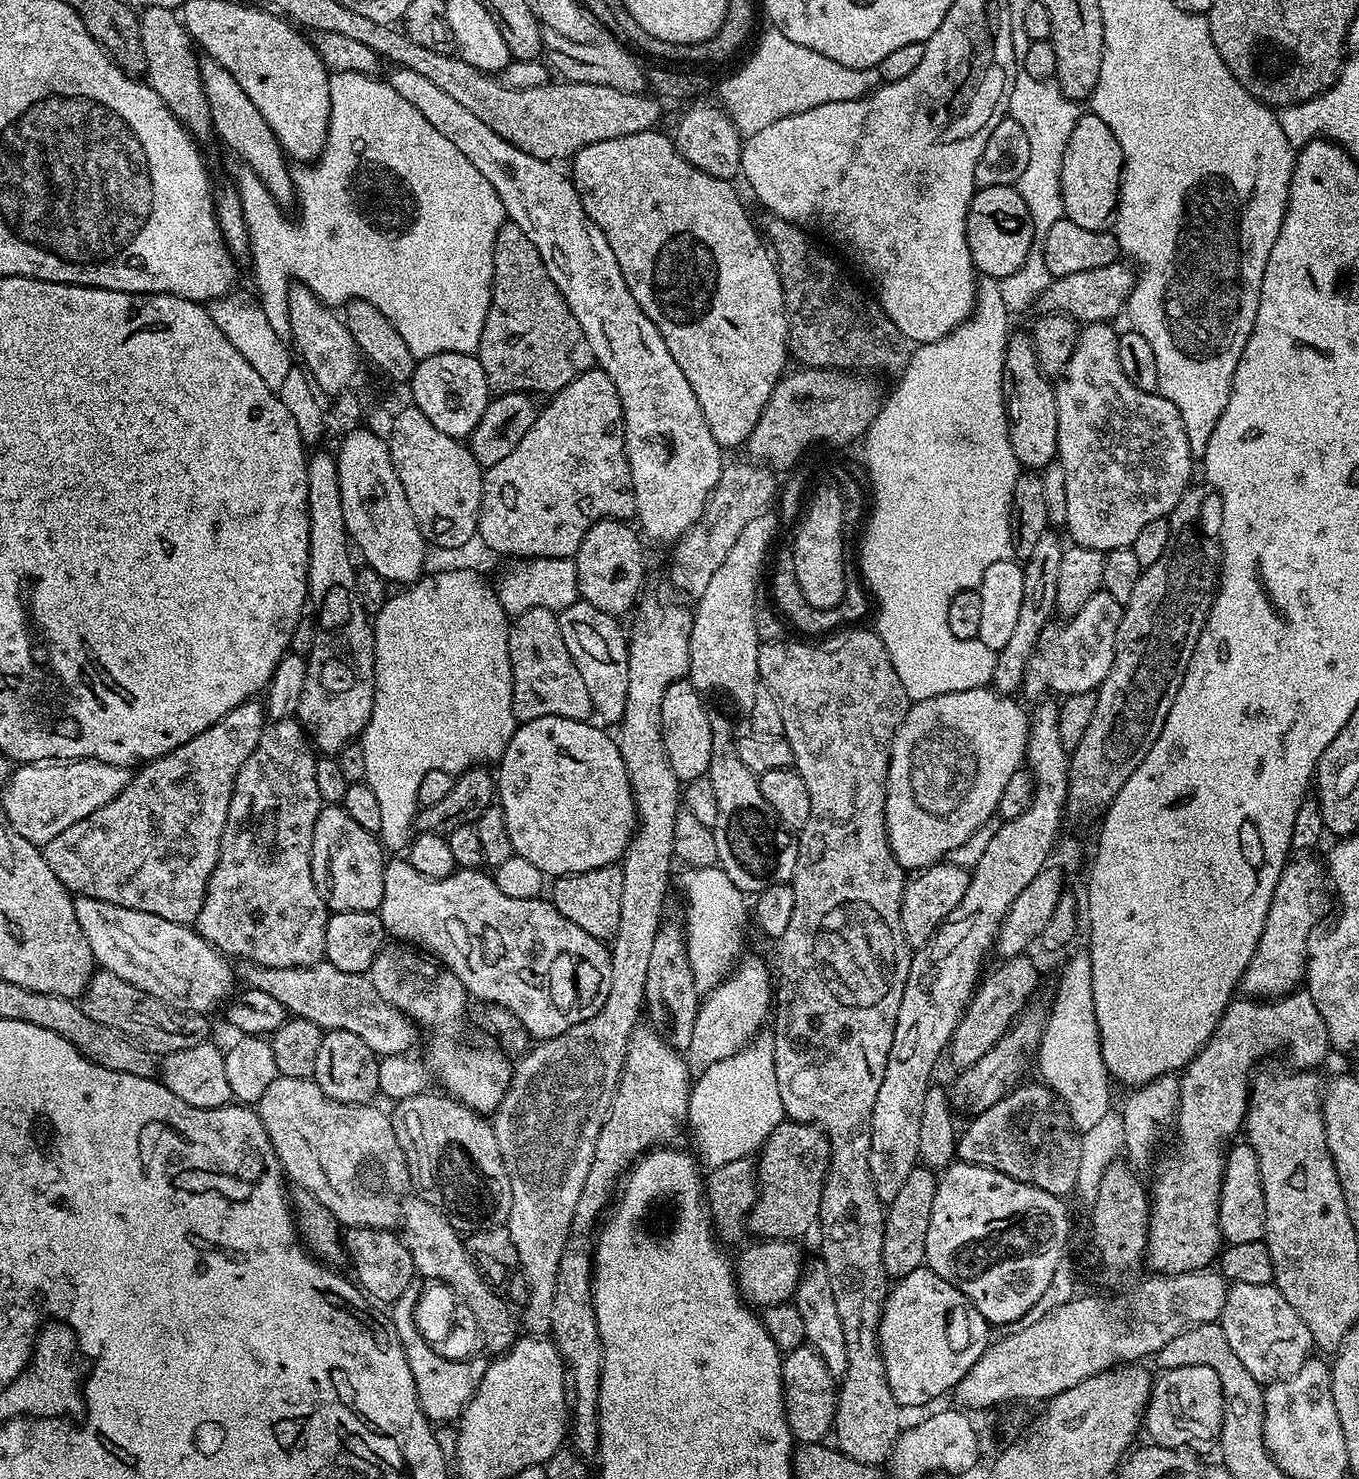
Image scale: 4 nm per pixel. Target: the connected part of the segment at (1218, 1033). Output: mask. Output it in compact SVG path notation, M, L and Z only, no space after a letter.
M1293 990L1275 998L1243 999L1233 998L1229 1002L1214 1034L1179 1077L1180 1101L1174 1121L1176 1149L1172 1156L1162 1157L1160 1165L1158 1160L1152 1186L1150 1182L1146 1264L1156 1274L1173 1276L1183 1272L1199 1272L1207 1269L1211 1265L1208 1263L1211 1260L1213 1263L1222 1251L1218 1206L1224 1177L1224 1157L1226 1149L1241 1135L1244 1126L1244 1116L1248 1112L1250 1077L1257 1067L1256 1060L1262 1059L1264 1055L1285 1052L1288 1055L1287 1063L1291 1067L1297 1070L1316 1070L1330 1053L1326 1022L1322 1022L1322 1014L1318 1014L1318 1006L1314 1006L1314 998L1310 998L1307 990Z

